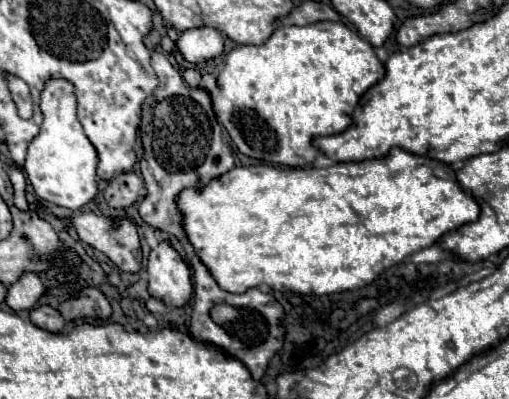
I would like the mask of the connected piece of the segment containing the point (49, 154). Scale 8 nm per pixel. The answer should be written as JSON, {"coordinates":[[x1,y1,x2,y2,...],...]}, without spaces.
{"coordinates":[[47,79,45,89,41,91,41,113,43,123,39,135,29,143,25,173,31,181,35,193,53,205,67,207,71,211,81,209,91,203,97,195,97,149,83,133,83,127,77,119,77,99,73,83,67,79]]}

